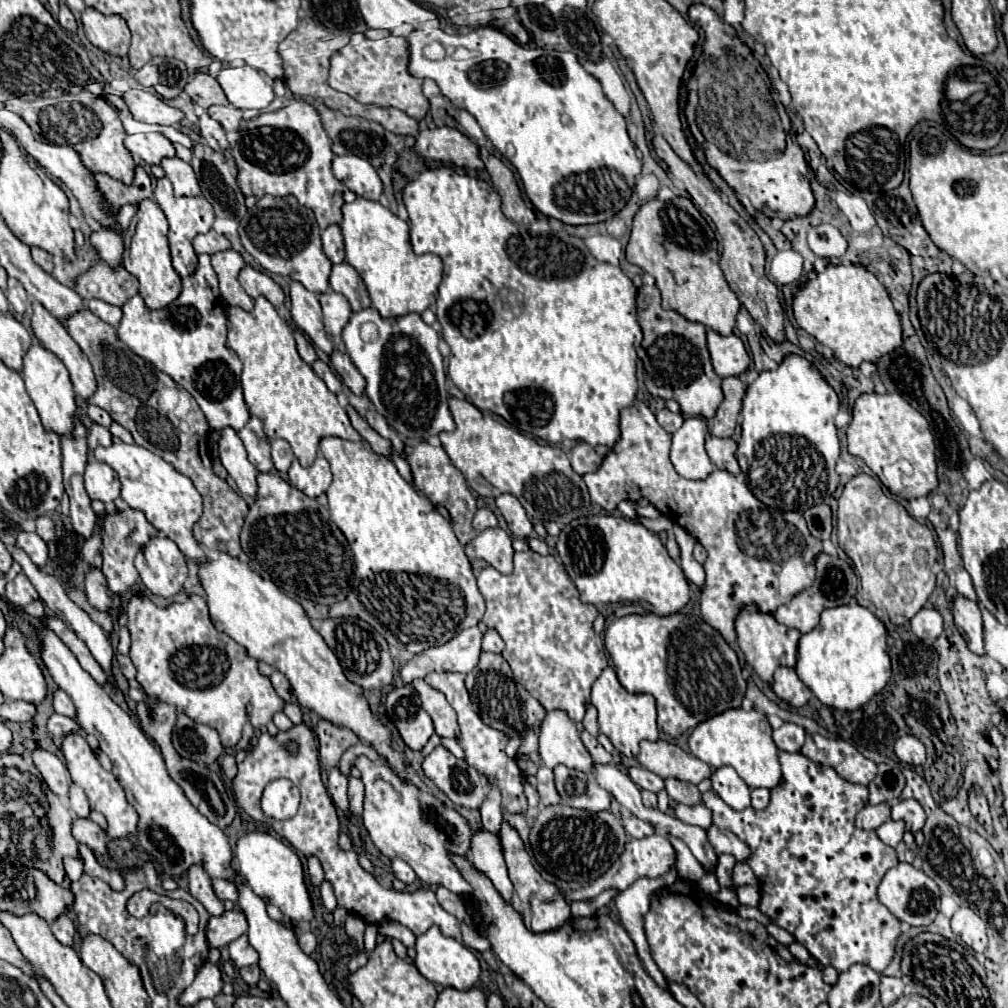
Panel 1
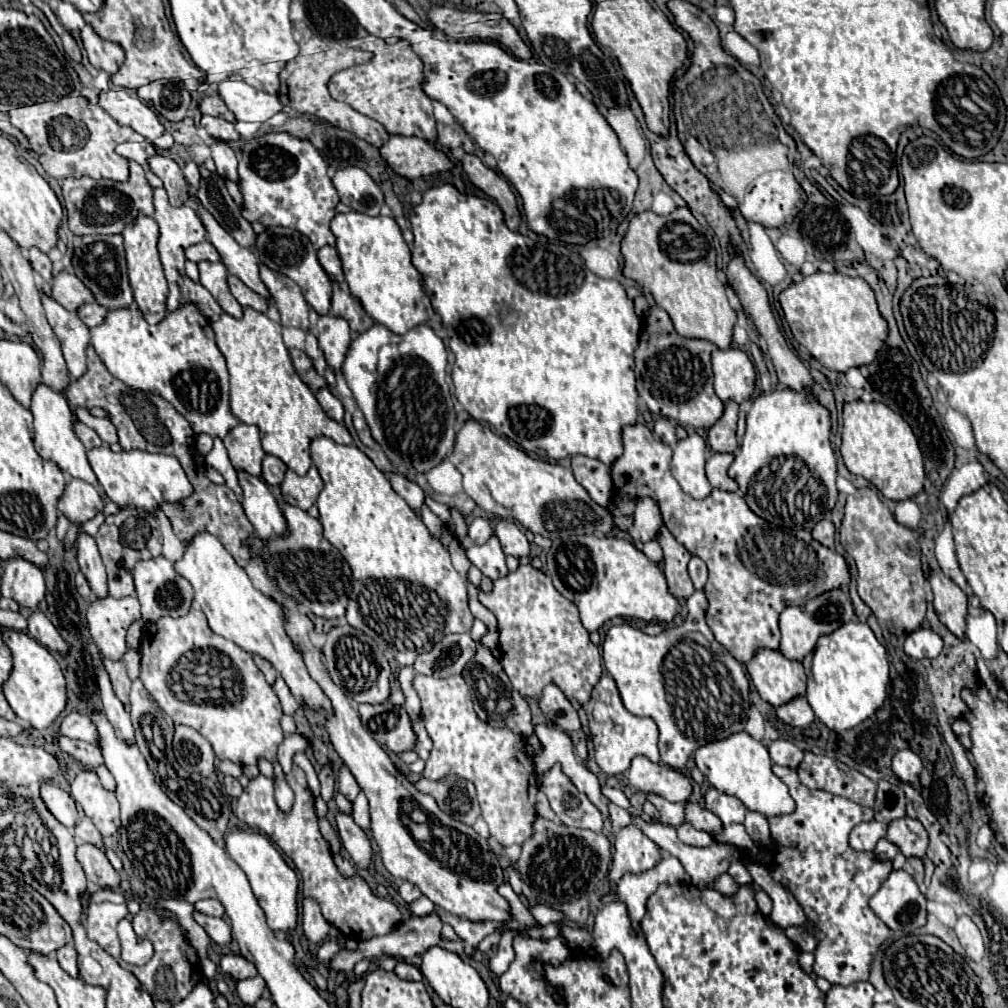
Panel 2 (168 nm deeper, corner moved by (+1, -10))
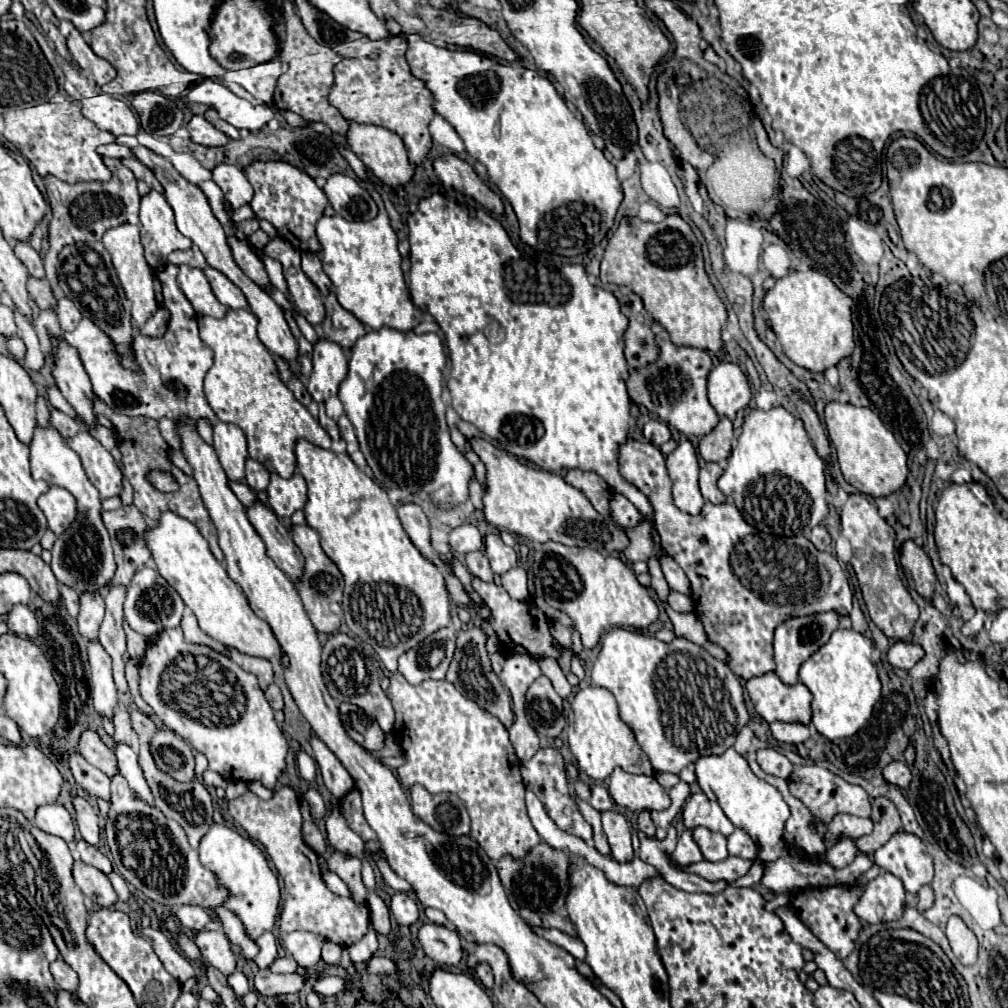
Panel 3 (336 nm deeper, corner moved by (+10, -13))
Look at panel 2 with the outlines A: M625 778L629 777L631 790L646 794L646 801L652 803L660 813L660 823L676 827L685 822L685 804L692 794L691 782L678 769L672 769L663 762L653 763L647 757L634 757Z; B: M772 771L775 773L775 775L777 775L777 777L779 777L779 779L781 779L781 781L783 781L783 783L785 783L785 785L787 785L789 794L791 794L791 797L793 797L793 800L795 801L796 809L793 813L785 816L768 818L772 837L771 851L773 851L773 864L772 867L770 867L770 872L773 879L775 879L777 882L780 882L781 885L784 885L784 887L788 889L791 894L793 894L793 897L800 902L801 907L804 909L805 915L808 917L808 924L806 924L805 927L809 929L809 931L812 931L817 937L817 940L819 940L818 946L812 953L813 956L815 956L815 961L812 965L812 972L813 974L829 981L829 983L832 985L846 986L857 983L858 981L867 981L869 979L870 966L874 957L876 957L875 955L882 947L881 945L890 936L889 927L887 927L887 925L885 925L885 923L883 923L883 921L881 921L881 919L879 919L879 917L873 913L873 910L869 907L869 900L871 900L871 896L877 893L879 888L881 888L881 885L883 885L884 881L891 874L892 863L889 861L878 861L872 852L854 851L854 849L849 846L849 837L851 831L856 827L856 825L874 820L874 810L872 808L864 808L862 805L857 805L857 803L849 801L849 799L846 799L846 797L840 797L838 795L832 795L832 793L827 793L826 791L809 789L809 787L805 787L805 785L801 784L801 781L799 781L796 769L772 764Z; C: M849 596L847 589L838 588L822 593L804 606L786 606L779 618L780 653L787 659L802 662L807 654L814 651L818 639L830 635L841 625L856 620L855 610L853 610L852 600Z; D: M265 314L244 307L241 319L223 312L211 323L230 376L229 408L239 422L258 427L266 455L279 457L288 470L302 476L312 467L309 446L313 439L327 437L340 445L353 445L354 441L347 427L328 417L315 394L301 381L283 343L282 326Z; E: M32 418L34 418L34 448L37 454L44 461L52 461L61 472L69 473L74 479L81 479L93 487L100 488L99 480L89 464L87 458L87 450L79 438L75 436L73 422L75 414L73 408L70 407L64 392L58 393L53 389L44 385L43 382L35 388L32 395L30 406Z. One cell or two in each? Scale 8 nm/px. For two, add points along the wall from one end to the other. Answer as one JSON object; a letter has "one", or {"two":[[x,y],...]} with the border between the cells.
{"A":{"two":[[646,794],[652,792],[671,802],[682,802],[684,804]]},"B":"one","C":"one","D":"one","E":"one"}

